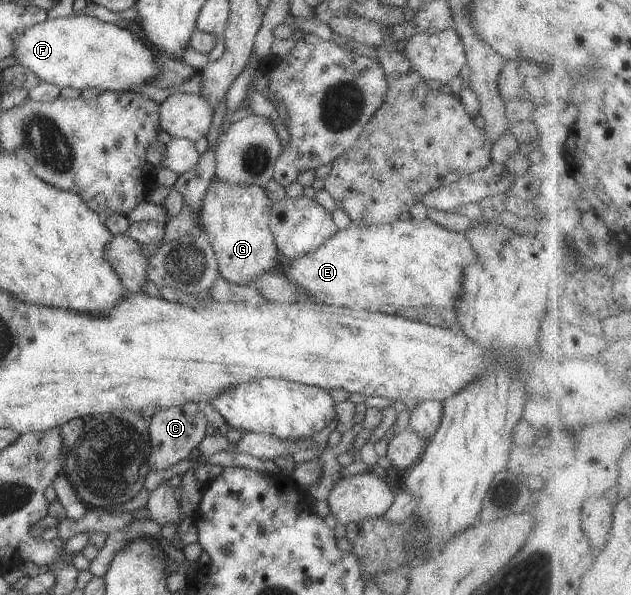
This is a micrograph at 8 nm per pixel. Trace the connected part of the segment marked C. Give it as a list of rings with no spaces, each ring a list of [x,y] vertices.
[[[197,402],[171,406],[163,410],[156,409],[148,429],[152,442],[151,455],[147,461],[150,469],[161,471],[175,465],[177,461],[184,460],[205,439],[207,424],[202,405]]]

